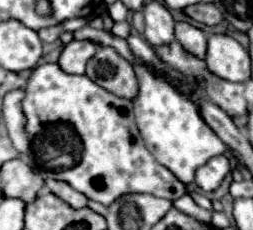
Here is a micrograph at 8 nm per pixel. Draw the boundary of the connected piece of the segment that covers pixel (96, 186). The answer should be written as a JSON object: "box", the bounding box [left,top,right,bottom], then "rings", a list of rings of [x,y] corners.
{"box":[23,63,187,205],"rings":[[[55,63],[33,69],[25,87],[23,111],[27,117],[27,133],[31,139],[31,153],[35,153],[33,163],[37,169],[51,179],[69,183],[79,193],[87,195],[87,199],[93,199],[101,205],[111,205],[115,199],[127,193],[151,193],[169,201],[175,201],[187,193],[185,185],[167,167],[159,165],[143,145],[133,119],[133,103],[101,89],[85,75],[69,75]]]}

